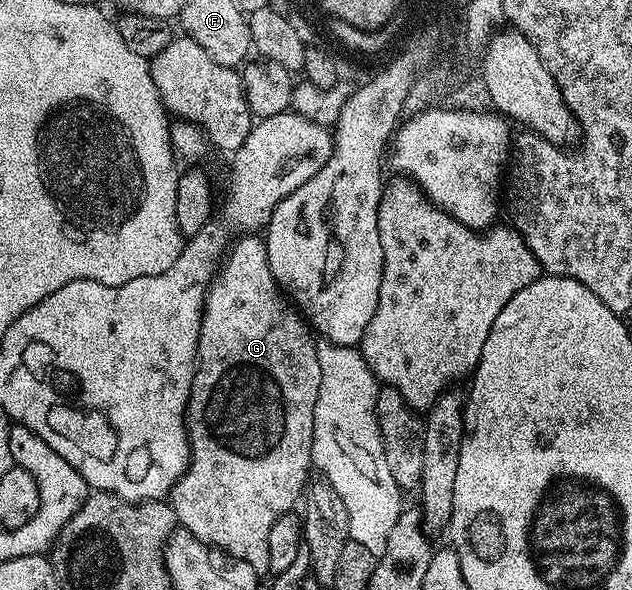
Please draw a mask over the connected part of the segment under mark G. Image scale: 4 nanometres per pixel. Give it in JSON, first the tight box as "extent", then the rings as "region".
{"extent":[168,233,324,573],"region":[[[254,233],[243,234],[229,248],[228,254],[223,258],[214,276],[210,290],[206,292],[206,310],[202,312],[202,324],[198,334],[198,365],[194,372],[190,399],[186,403],[185,420],[186,433],[190,437],[190,462],[186,464],[186,472],[178,476],[176,485],[168,496],[168,502],[174,508],[174,517],[180,524],[181,530],[192,533],[203,545],[211,549],[219,547],[220,550],[227,551],[232,558],[243,559],[249,570],[259,573],[269,572],[270,569],[268,533],[272,529],[272,525],[276,525],[276,517],[295,510],[296,504],[303,498],[308,486],[306,474],[312,471],[310,454],[314,444],[314,410],[322,380],[320,369],[324,365],[320,355],[318,359],[318,347],[314,344],[313,338],[315,339],[315,336],[312,334],[307,320],[295,310],[291,300],[283,294],[274,279],[272,269],[268,265],[265,238]]]}

